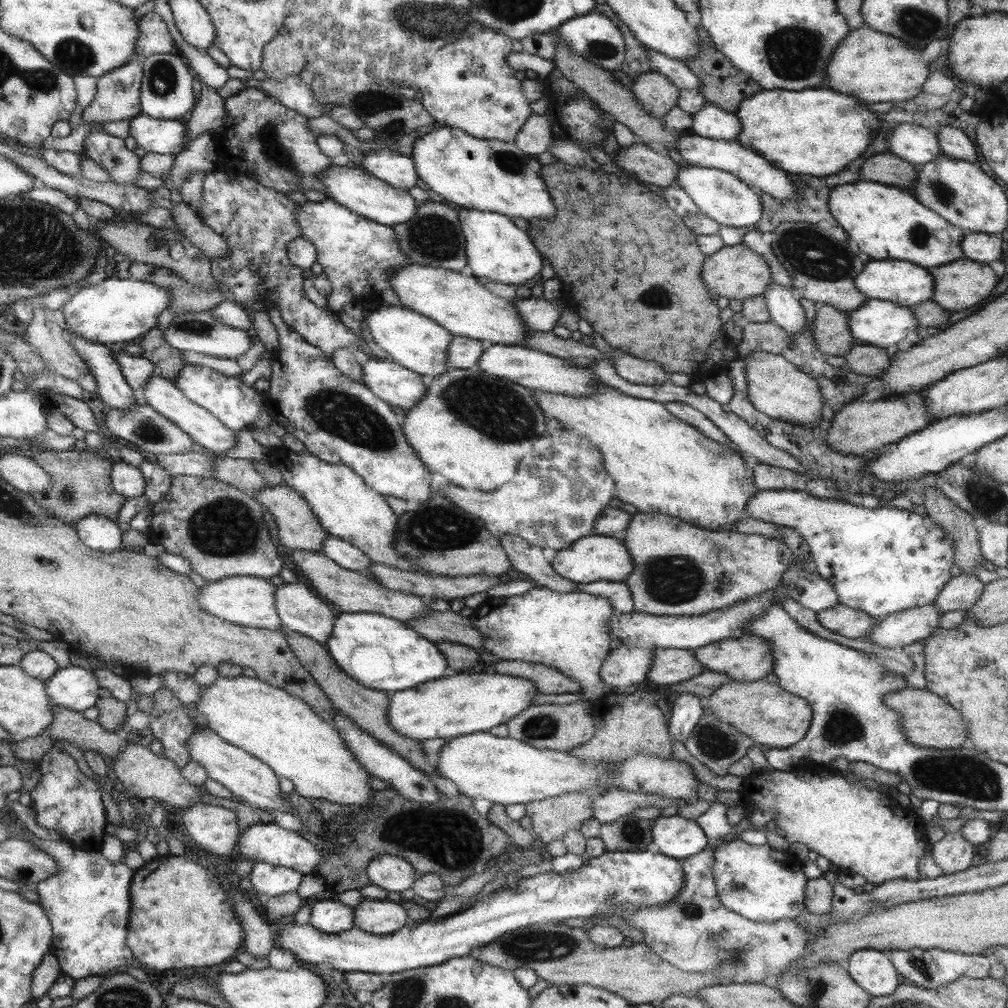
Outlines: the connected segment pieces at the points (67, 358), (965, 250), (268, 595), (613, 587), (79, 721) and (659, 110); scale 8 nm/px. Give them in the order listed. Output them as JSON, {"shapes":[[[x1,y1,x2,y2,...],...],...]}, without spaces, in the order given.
{"shapes":[[[35,308,35,318,27,327,25,336,27,340,37,349,37,353,47,361,50,370,66,378,70,378,89,393,98,393,99,383,97,378,91,373,89,365,81,358,72,342,66,337,65,315,63,310,50,310,47,308]],[[967,233,961,236,961,256,966,259,971,259,973,262,994,262,1001,258,1003,254,1003,244,1004,239,999,238,998,235,990,235,983,233]],[[231,576,221,580,206,581,205,585,197,592,197,603,201,609,211,615,237,626,249,628,277,630,281,627,281,621,275,610,273,599,275,585,268,579,257,577]],[[595,581,585,583,577,583,577,591,586,592,592,595,601,595,607,599,616,614,625,614,625,612,633,611,633,603,631,602,631,593,625,587,625,583]],[[54,705,53,717,53,724,41,735,63,739,84,750,97,750,111,759,117,758,127,744,124,735,108,731,99,721,84,718,82,712]],[[655,72,637,76,629,89,633,91,635,101,641,105,641,109,654,119,660,119,673,109,679,96,679,88,665,75]]]}

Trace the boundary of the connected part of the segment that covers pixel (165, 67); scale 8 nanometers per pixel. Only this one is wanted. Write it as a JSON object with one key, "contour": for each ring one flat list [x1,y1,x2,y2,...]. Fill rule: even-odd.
{"contour":[[153,54,145,58,142,66,142,78,139,90,139,112,154,119,181,120,185,112,191,110,195,98,191,92,193,76,189,74,188,64,179,56,170,54]]}

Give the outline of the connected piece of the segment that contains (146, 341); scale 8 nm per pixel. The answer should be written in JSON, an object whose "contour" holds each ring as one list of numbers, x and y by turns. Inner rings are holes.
{"contour":[[157,327,147,330,141,336,138,344,142,350,141,356,153,364,155,374,170,380,175,378,179,368,185,366,181,353,163,340,163,331]]}

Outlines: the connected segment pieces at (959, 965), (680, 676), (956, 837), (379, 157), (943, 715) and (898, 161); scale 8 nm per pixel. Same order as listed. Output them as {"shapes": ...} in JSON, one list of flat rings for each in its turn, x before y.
{"shapes":[[[910,949,905,951,893,950,887,952,893,966,900,971,904,981,909,984,934,989,938,986,957,980,959,977,982,979,988,976,991,961,977,954,962,954,955,951,939,949,920,950]],[[655,649,646,680,655,685,673,685,697,677,703,665,689,649]],[[961,831,945,833,930,847,934,862,943,875,957,873,973,866,973,845,961,837]],[[388,148,367,152,359,167,387,185,403,190,413,188,418,179,413,159]],[[905,686,901,690,895,690,891,694,883,696,883,705,897,711,903,727,903,735,907,741,921,747,933,747,934,749,951,749,966,745,967,725,961,717,961,713,949,702,933,694,927,689,917,689]],[[889,152,875,153,860,166,861,180,907,189,915,182,915,166]]]}

